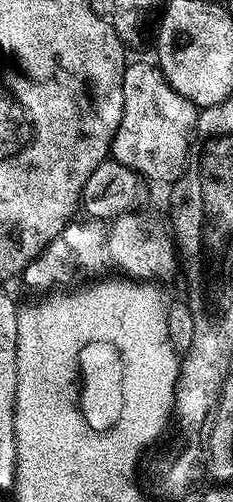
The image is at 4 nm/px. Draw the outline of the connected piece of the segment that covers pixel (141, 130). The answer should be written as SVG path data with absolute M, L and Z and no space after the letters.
M130 62L123 73L123 117L113 138L112 158L141 174L142 179L172 185L185 172L191 154L191 140L197 129L199 109L165 79L161 68L149 63Z

